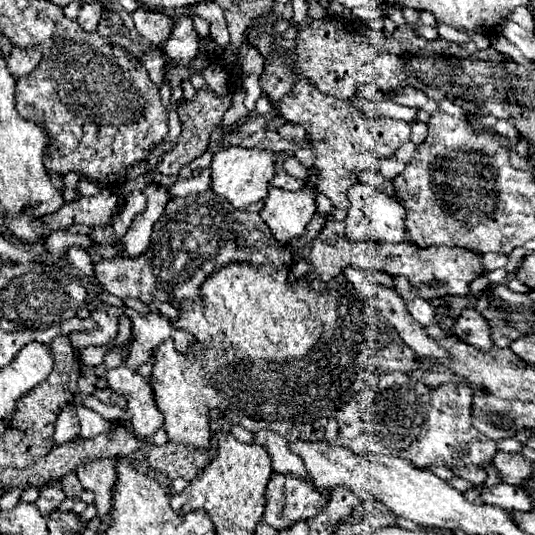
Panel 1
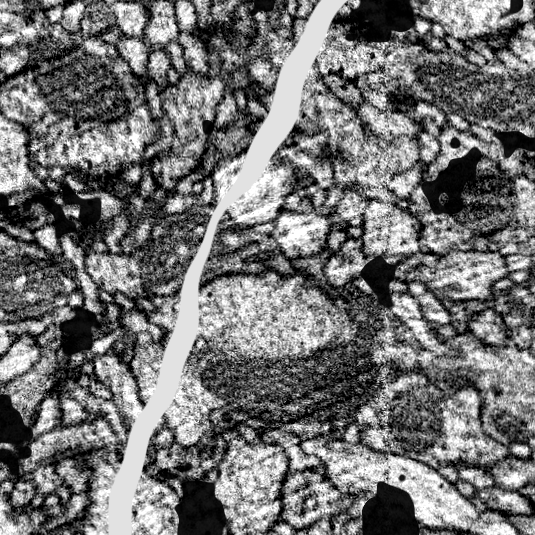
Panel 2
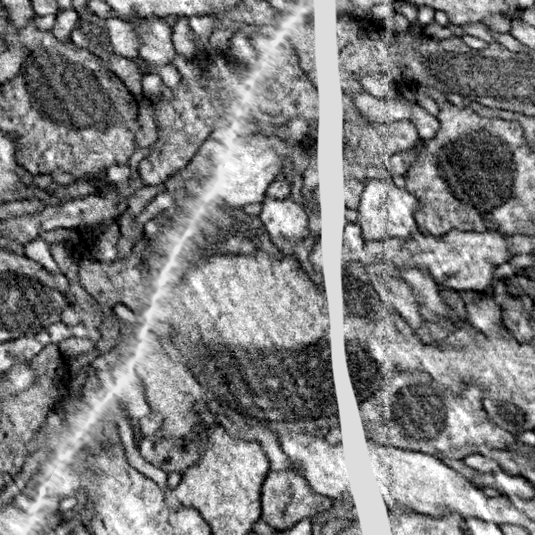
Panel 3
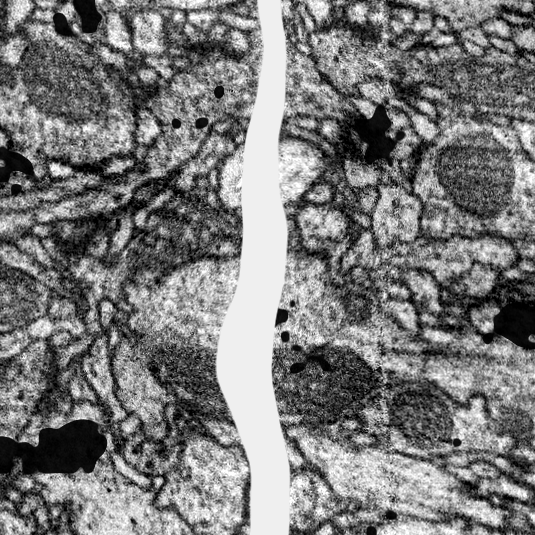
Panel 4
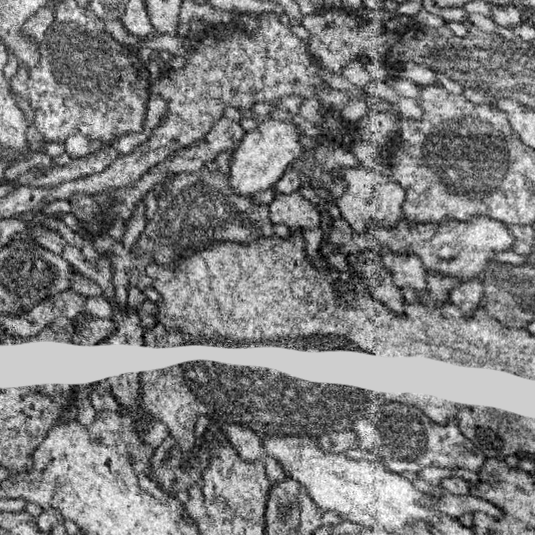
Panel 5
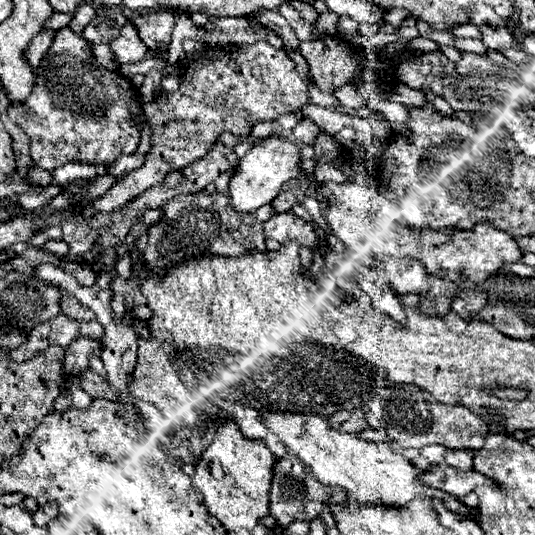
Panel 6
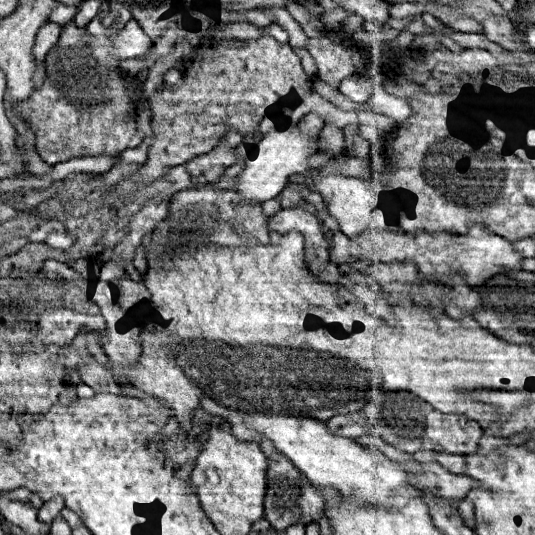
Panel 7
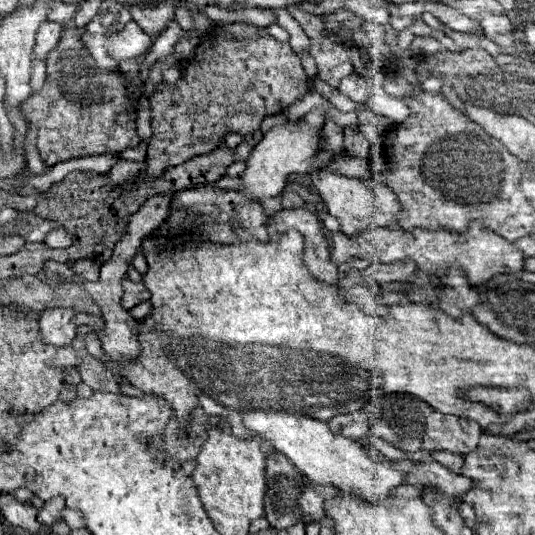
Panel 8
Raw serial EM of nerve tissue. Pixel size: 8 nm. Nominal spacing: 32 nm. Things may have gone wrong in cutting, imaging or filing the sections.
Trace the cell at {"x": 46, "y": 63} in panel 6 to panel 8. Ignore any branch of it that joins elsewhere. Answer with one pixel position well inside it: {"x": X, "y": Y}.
{"x": 77, "y": 113}

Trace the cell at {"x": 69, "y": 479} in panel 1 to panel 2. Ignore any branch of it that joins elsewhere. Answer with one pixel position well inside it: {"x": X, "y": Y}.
{"x": 43, "y": 475}

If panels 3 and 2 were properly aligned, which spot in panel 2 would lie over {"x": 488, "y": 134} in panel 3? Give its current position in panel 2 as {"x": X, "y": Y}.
{"x": 488, "y": 159}

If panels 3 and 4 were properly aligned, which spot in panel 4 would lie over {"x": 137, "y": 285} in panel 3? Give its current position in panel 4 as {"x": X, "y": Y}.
{"x": 122, "y": 278}

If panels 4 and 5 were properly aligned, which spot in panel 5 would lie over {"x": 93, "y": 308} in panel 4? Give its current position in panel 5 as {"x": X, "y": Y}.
{"x": 120, "y": 291}

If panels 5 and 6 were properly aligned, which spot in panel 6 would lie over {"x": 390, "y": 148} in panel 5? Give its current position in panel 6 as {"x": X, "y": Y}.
{"x": 384, "y": 168}

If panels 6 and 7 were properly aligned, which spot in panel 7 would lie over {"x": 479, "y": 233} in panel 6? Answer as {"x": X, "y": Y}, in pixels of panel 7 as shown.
{"x": 474, "y": 238}

